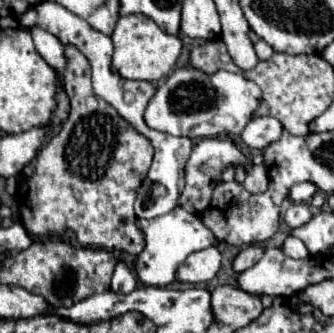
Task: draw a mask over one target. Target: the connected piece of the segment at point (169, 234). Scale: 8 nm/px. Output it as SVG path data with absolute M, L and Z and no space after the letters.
M176 206L172 212L152 218L152 220L138 220L138 228L146 238L144 250L138 254L136 260L136 274L148 286L168 286L174 282L174 272L182 260L186 260L192 252L206 250L216 246L214 234L198 220L196 214L188 214L184 208Z

